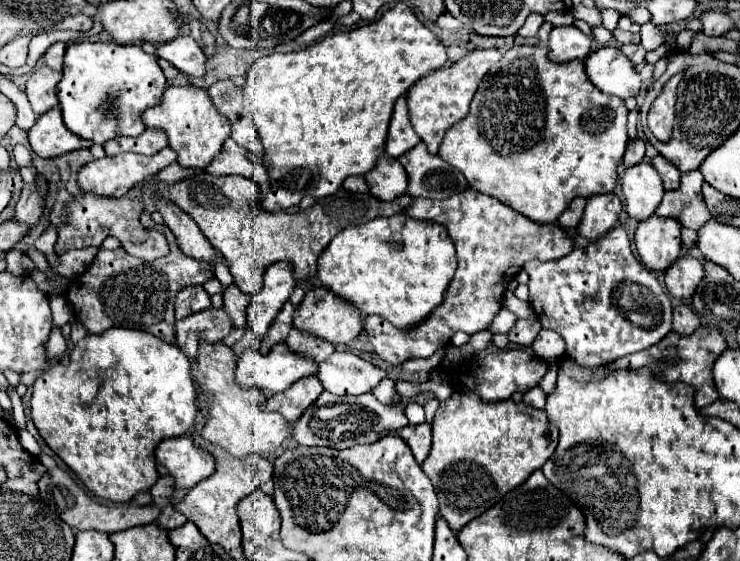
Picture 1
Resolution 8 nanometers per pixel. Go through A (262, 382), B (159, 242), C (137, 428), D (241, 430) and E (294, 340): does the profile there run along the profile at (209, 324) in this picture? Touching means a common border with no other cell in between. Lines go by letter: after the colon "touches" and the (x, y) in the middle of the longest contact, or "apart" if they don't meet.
A: apart
B: apart
C: touches (182, 352)
D: touches (201, 343)
E: apart

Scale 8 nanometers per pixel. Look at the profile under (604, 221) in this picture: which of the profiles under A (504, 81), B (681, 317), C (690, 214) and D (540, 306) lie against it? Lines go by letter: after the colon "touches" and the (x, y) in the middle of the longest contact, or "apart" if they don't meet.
A: touches (600, 193)
B: apart
C: apart
D: touches (605, 233)

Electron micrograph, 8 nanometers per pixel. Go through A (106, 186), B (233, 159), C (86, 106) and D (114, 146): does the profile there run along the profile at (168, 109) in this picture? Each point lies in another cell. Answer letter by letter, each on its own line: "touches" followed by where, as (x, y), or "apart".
A: touches (174, 151)
B: touches (217, 153)
C: touches (151, 107)
D: touches (162, 131)

